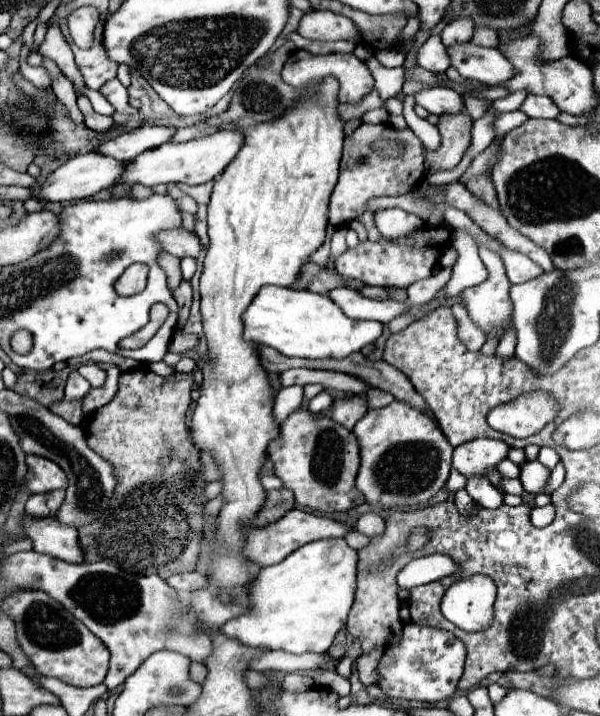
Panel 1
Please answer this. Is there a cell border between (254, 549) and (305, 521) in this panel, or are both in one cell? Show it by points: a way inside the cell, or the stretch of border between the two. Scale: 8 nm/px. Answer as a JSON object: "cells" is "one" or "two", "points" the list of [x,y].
{"cells":"one","points":[[281,537]]}

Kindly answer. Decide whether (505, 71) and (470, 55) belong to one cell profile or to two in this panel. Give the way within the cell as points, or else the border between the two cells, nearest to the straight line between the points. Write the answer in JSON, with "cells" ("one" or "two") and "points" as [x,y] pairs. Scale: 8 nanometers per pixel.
{"cells":"one","points":[[488,55]]}

